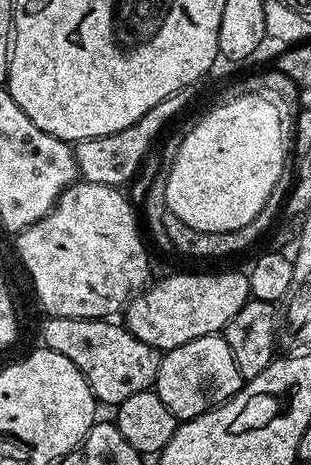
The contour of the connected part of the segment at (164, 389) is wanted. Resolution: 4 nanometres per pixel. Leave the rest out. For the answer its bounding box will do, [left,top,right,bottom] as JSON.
[153,333,244,420]

